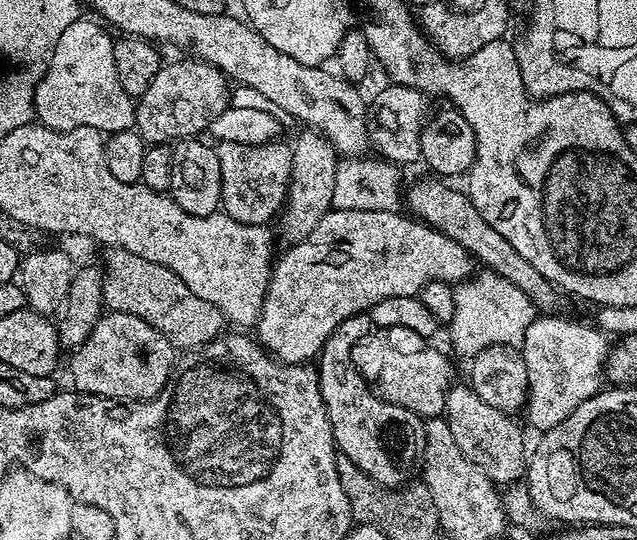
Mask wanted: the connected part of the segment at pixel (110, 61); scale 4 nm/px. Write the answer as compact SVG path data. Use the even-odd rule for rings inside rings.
M79 18L60 34L60 42L56 42L56 50L50 59L45 78L36 86L34 95L34 114L37 123L56 132L68 132L82 126L92 126L103 134L111 132L129 132L134 128L135 101L120 86L120 78L116 74L116 58L114 57L115 37L109 36L97 19Z

